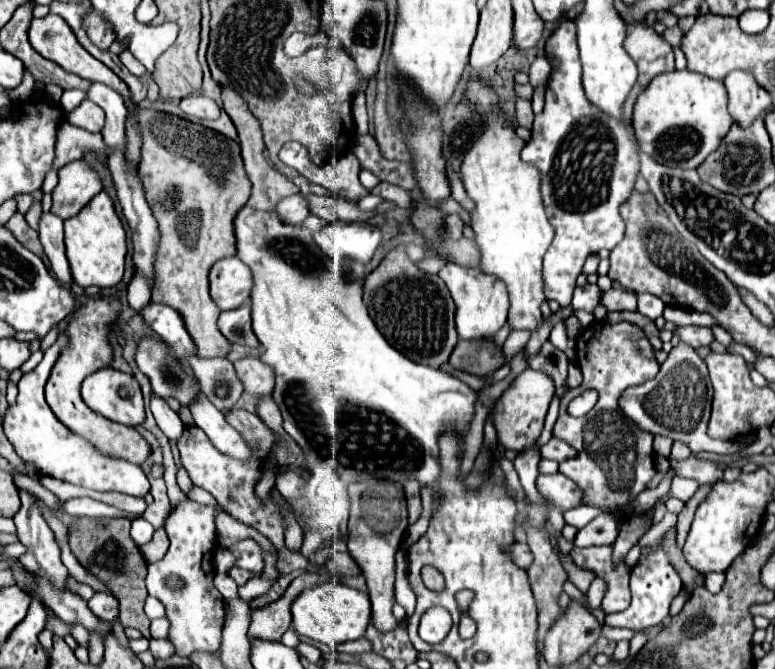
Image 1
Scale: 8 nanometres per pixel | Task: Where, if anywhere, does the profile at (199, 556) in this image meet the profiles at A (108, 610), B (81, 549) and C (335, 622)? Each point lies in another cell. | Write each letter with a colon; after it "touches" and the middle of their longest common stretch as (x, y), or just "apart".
A: apart
B: touches (145, 579)
C: apart

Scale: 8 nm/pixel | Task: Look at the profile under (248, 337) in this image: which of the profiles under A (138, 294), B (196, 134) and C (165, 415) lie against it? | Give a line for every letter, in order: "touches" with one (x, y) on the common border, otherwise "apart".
A: apart
B: touches (220, 330)
C: apart

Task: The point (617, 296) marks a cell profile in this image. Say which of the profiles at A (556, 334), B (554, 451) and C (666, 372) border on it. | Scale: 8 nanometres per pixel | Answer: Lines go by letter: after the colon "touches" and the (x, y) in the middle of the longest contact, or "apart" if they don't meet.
A: apart
B: apart
C: apart

